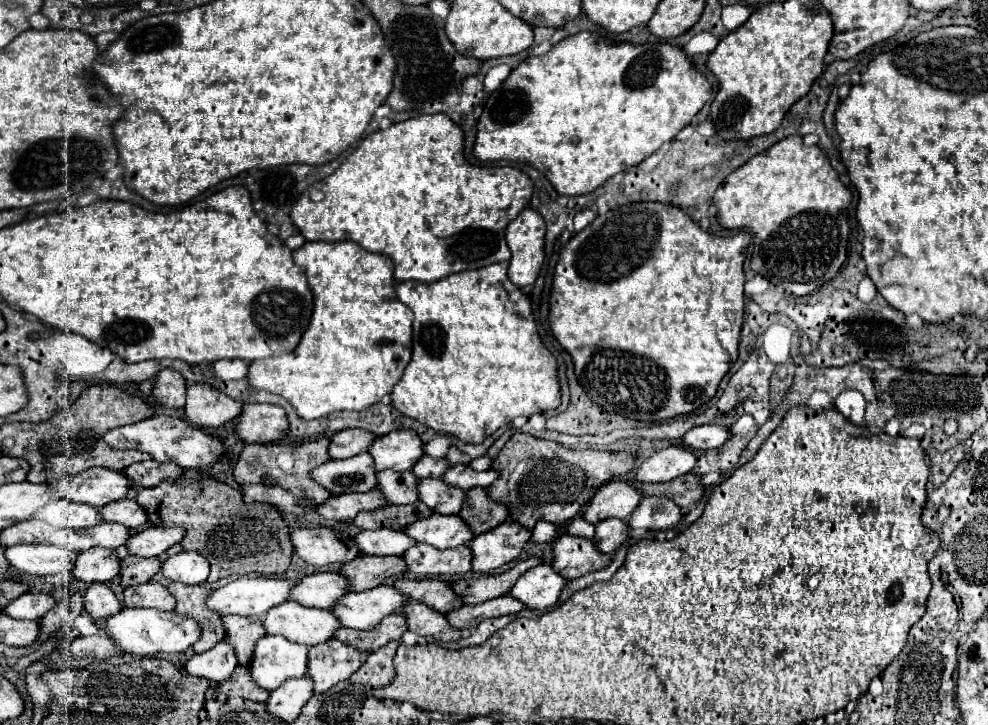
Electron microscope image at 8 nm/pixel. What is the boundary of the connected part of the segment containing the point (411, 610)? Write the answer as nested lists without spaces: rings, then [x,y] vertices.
[[[412,602],[408,608],[404,608],[404,616],[408,616],[408,630],[428,636],[434,640],[460,640],[464,632],[460,628],[454,628],[448,620],[446,614],[422,604],[422,602]]]

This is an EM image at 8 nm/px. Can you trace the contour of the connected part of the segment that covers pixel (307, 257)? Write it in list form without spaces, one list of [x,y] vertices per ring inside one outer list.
[[[344,240],[344,242],[306,242],[304,246],[300,246],[298,250],[294,250],[294,262],[298,264],[300,270],[306,272],[308,276],[308,284],[312,288],[312,294],[314,294],[314,312],[312,312],[312,320],[310,320],[310,326],[308,330],[304,332],[300,344],[294,348],[294,352],[290,354],[282,354],[282,356],[272,356],[272,358],[264,358],[264,360],[254,360],[250,364],[250,370],[248,370],[248,382],[254,386],[254,388],[260,388],[260,390],[268,390],[268,392],[274,392],[274,394],[280,394],[284,396],[294,408],[296,412],[304,418],[304,420],[314,420],[314,418],[322,418],[322,416],[328,416],[332,412],[338,412],[338,410],[364,410],[368,408],[370,404],[376,404],[380,402],[380,398],[384,394],[390,394],[394,384],[402,378],[404,374],[404,368],[408,366],[410,362],[410,356],[412,356],[412,320],[414,320],[414,314],[408,306],[404,306],[398,298],[396,298],[396,292],[394,292],[394,262],[392,258],[388,258],[386,254],[372,254],[364,248],[360,248],[358,244],[350,242],[350,240]]]

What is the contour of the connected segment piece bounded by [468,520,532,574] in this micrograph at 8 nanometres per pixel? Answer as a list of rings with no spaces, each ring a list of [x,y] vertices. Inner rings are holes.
[[[508,520],[498,528],[476,536],[472,544],[468,544],[474,554],[474,560],[472,560],[474,572],[486,574],[512,562],[514,558],[518,558],[518,554],[522,552],[530,536],[532,536],[532,530],[524,528],[516,520]]]

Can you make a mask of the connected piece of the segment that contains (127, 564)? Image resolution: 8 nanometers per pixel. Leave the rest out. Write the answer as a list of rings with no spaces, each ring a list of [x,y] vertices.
[[[126,556],[122,560],[122,586],[144,584],[152,580],[154,574],[160,572],[162,560],[160,558],[140,558],[140,556]]]

